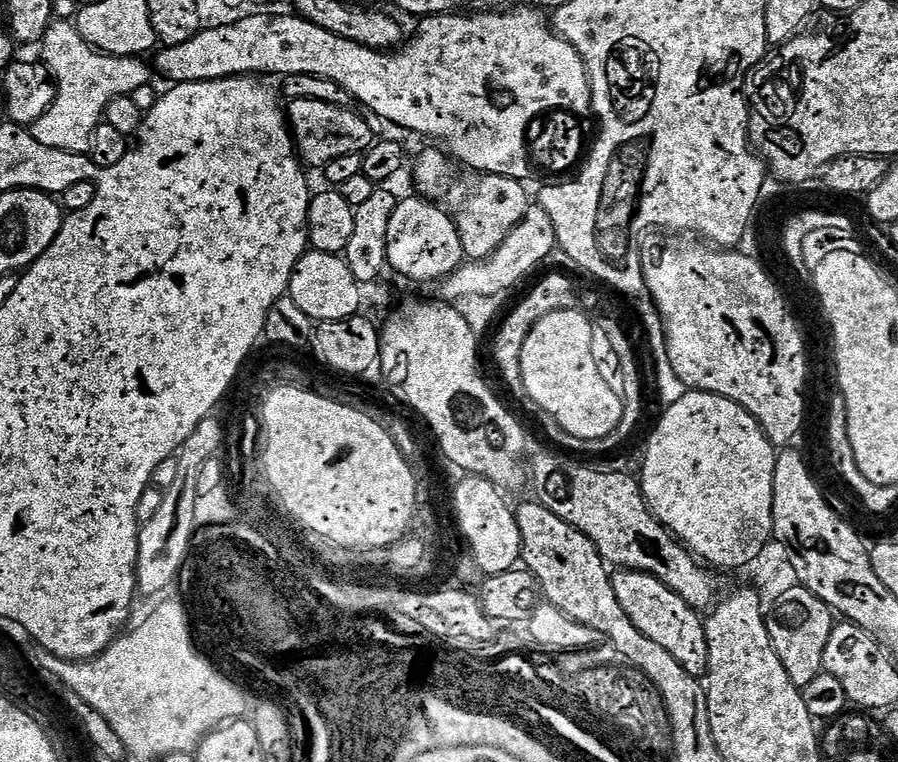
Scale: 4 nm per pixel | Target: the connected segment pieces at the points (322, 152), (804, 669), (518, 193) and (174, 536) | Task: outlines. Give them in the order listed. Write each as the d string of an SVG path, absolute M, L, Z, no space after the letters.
M294 100L287 105L288 126L292 130L296 151L309 169L323 170L330 162L334 162L334 158L342 158L342 154L363 153L373 143L371 126L357 112L351 108L340 108L338 105L316 100Z
M793 586L778 599L771 613L766 616L770 642L794 686L803 690L824 672L826 642L834 627L834 612L810 590Z
M472 174L469 177L469 188L453 187L450 196L456 199L454 219L458 234L462 238L465 257L469 261L479 262L493 256L503 246L508 235L524 221L530 201L521 181L487 174Z
M176 483L166 491L166 500L169 505L176 504L177 510L184 513L176 512L172 516L171 507L165 506L158 511L153 520L142 525L136 559L136 582L141 593L145 592L148 596L154 595L155 592L164 594L171 584L177 583L198 532L194 518L196 498L195 483Z

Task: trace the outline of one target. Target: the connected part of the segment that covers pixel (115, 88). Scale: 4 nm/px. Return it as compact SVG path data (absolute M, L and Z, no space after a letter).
M54 18L44 32L40 47L41 61L56 82L56 96L50 110L31 125L32 136L51 149L89 153L92 139L103 121L109 102L116 96L131 95L134 90L151 83L151 67L147 67L139 57L111 56L92 48L69 19Z

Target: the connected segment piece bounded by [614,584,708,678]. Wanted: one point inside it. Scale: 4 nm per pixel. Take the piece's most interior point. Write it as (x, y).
(664, 616)

